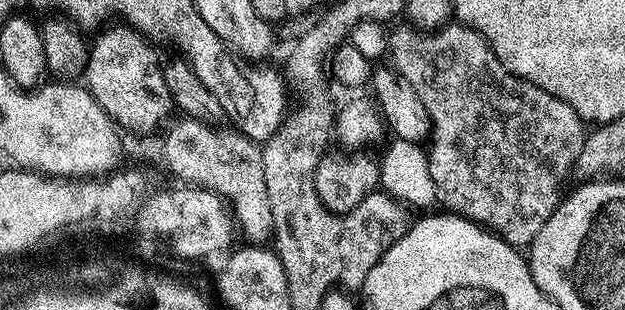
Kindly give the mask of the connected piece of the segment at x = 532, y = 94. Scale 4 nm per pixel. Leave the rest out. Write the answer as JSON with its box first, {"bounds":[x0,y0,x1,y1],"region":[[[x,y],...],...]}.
{"bounds":[396,24,588,247],"region":[[[447,24],[441,30],[433,32],[419,32],[413,28],[405,29],[396,34],[396,50],[398,46],[396,69],[404,76],[404,80],[408,80],[408,84],[412,84],[412,88],[416,88],[416,96],[420,96],[420,100],[424,103],[424,108],[430,117],[432,141],[428,146],[430,155],[428,172],[432,172],[432,184],[436,184],[438,202],[441,205],[446,205],[443,207],[449,213],[459,214],[462,218],[468,219],[469,222],[475,222],[477,226],[490,230],[512,247],[529,247],[533,243],[536,232],[540,232],[540,228],[544,228],[548,216],[552,216],[555,206],[560,201],[558,188],[562,184],[562,177],[571,171],[576,156],[580,156],[580,148],[588,133],[582,117],[564,100],[549,95],[543,88],[537,87],[536,84],[532,84],[520,76],[513,75],[508,68],[504,68],[504,64],[500,64],[500,60],[495,56],[491,46],[486,43],[484,36],[470,26]]]}

